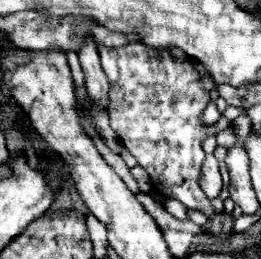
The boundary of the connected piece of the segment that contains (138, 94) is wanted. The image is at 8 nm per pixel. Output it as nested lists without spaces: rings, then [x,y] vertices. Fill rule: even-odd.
[[[128,43],[118,49],[100,47],[98,51],[102,69],[110,81],[110,125],[124,147],[136,157],[138,165],[146,169],[160,195],[176,197],[188,209],[212,217],[222,209],[222,203],[228,197],[228,167],[224,157],[218,157],[224,185],[216,199],[208,199],[198,183],[204,161],[202,141],[208,137],[202,113],[210,103],[210,95],[202,85],[200,69],[186,57],[160,55],[158,49],[144,43]]]

